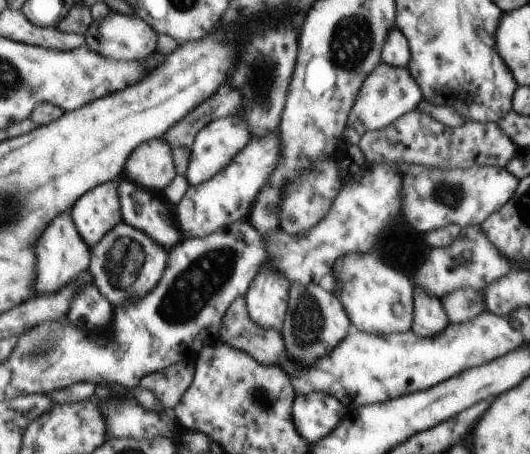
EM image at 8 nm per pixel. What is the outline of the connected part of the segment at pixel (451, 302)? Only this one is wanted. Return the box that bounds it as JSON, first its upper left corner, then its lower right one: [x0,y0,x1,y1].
[442,288,483,323]

